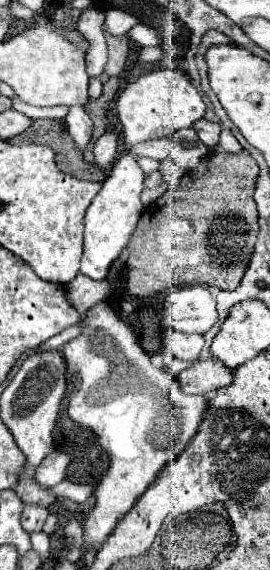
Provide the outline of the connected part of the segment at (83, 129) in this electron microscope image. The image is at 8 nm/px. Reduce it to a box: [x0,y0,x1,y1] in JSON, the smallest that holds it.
[64,105,92,149]

